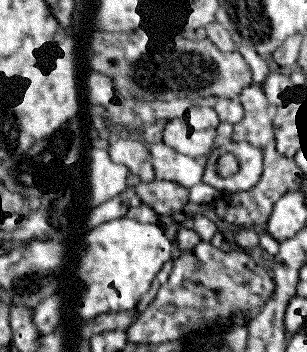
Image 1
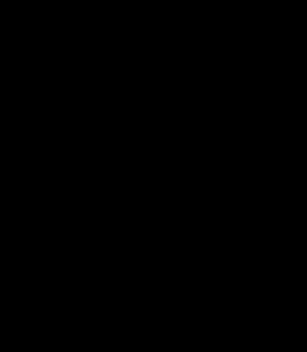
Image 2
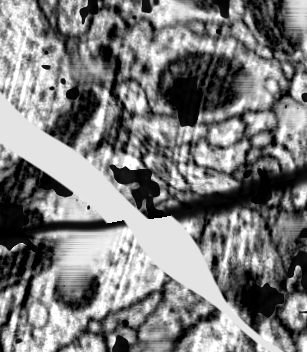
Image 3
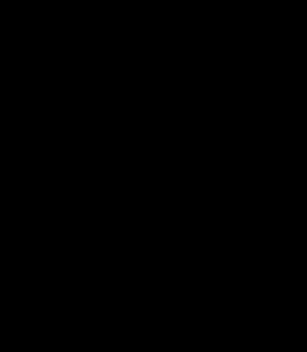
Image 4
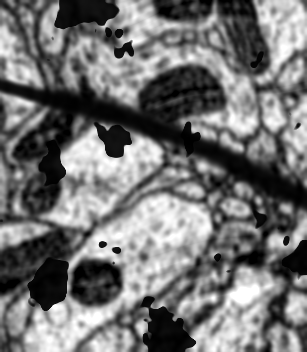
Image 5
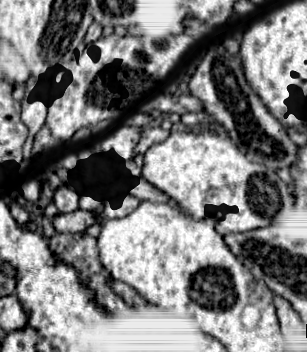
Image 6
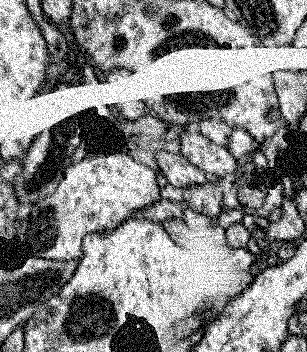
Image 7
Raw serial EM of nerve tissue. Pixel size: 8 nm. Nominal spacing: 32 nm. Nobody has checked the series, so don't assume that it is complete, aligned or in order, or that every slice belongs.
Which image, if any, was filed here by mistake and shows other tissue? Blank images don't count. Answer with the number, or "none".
none

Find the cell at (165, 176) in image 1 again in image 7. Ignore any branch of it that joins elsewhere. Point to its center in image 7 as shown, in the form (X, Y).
(178, 171)

